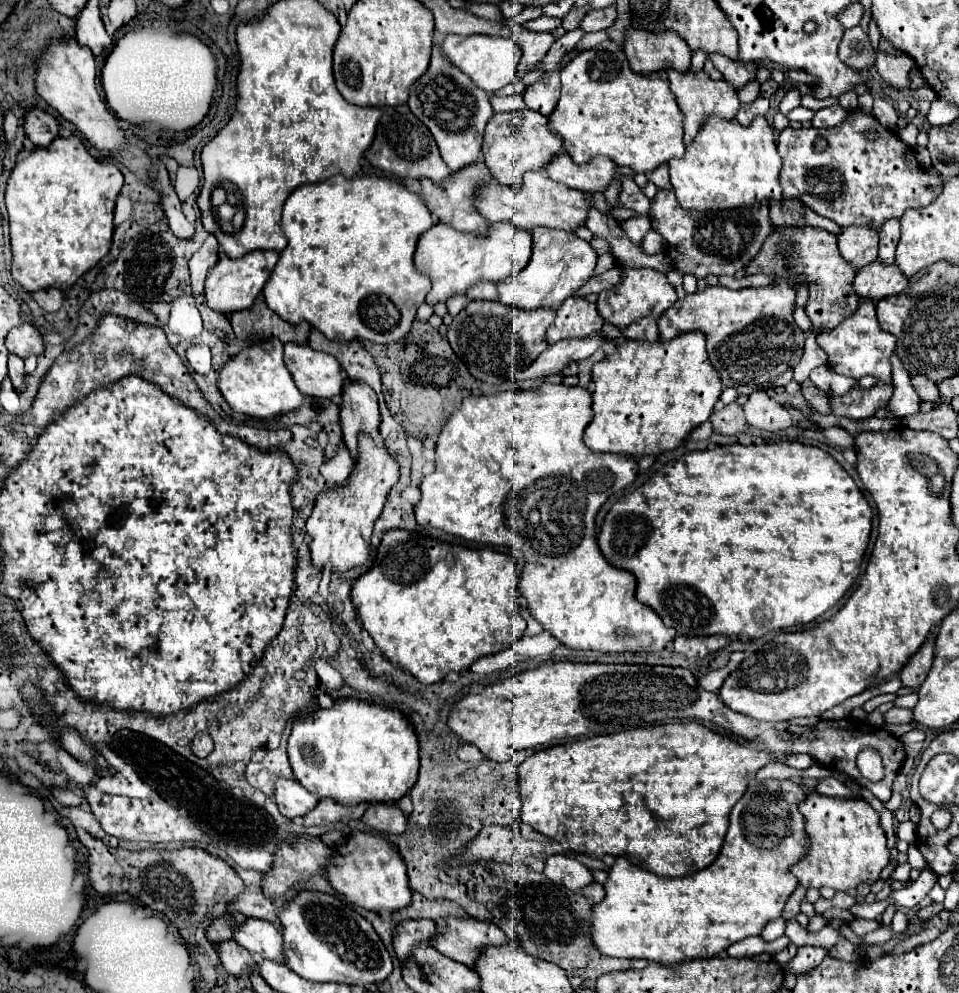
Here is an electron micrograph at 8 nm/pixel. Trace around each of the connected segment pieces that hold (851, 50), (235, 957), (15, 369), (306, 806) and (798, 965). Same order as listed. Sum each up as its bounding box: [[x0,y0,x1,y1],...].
[[840,26,876,70],[218,940,256,976],[8,354,26,392],[274,780,318,820],[786,946,828,974]]

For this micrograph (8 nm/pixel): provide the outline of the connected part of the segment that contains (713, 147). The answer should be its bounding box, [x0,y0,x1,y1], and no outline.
[668,116,782,210]

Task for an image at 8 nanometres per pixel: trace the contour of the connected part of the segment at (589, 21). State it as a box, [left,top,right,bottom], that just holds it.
[580,6,616,32]

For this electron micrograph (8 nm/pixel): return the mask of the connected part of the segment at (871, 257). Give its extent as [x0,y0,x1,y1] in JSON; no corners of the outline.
[838,228,878,270]

